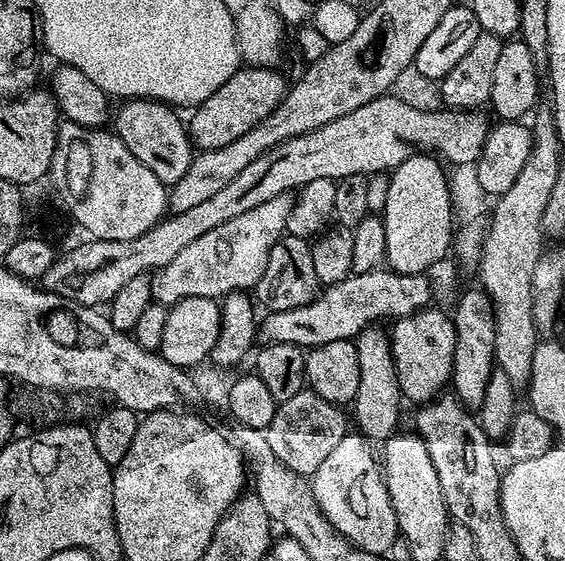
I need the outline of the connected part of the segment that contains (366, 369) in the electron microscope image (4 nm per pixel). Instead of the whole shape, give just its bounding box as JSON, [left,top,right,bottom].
[351,327,403,441]

